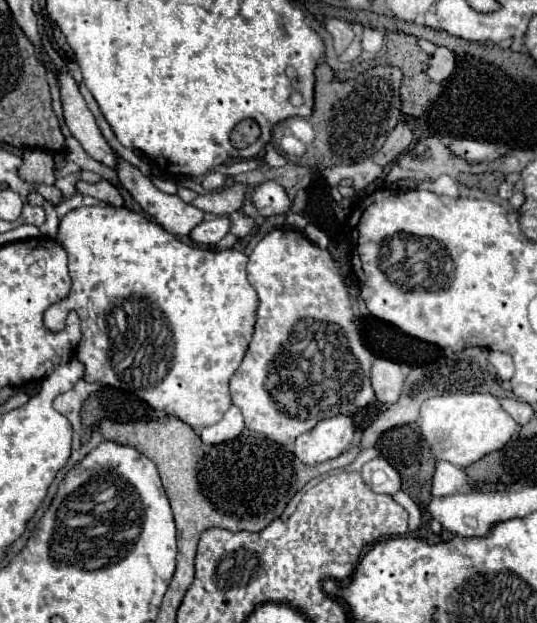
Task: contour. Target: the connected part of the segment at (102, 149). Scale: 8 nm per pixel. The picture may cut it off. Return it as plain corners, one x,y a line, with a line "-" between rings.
57,73
57,79
59,79
59,89
61,89
65,123
71,131
71,135
81,143
81,147
85,149
85,153
89,157
115,169
117,159
115,159
109,143
101,135
91,111
87,109
73,77
69,73

